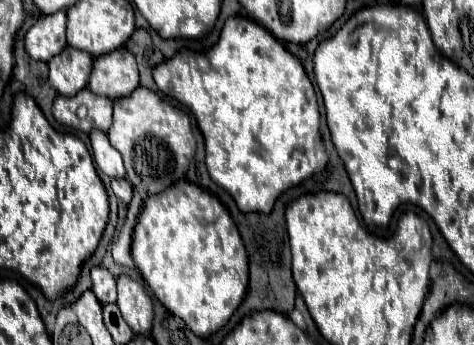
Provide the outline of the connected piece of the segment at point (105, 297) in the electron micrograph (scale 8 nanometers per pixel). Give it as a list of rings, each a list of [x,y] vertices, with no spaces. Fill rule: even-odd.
[[[95,266],[91,270],[91,280],[93,280],[91,290],[95,292],[101,304],[111,304],[117,300],[117,286],[115,286],[117,278],[109,274],[109,270],[105,270],[103,266]]]

